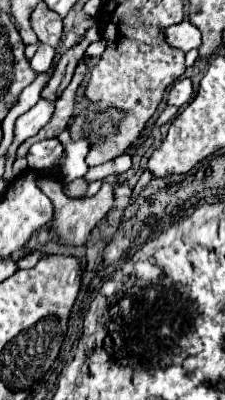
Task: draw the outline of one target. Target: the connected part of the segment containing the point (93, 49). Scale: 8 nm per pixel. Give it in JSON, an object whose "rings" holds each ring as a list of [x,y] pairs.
{"rings":[[[103,39],[91,43],[86,49],[83,57],[79,60],[78,64],[82,63],[87,57],[99,57],[104,52],[106,43]]]}

